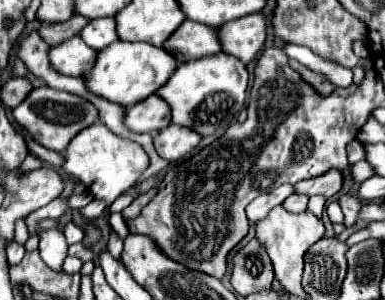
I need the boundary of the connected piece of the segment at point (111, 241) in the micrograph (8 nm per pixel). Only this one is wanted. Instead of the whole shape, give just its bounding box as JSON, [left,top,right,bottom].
[107,226,123,260]

